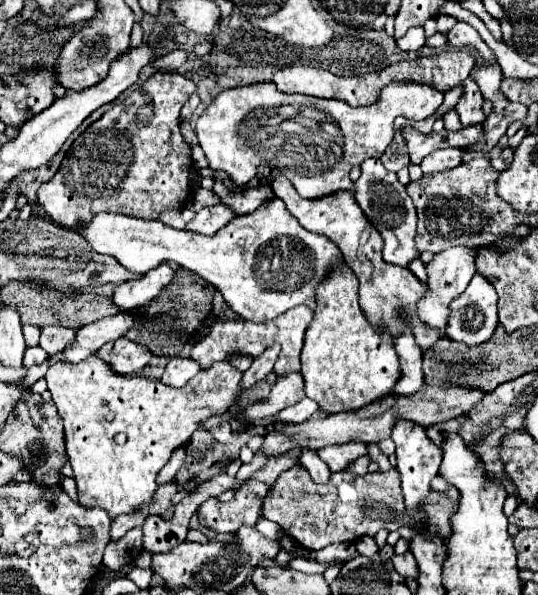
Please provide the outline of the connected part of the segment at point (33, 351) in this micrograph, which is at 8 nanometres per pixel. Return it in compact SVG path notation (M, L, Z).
M35 346L35 348L27 348L25 350L25 358L23 358L23 366L25 368L31 368L31 366L35 366L35 364L39 364L39 362L45 362L49 356L47 356L47 352L41 348L41 346Z

